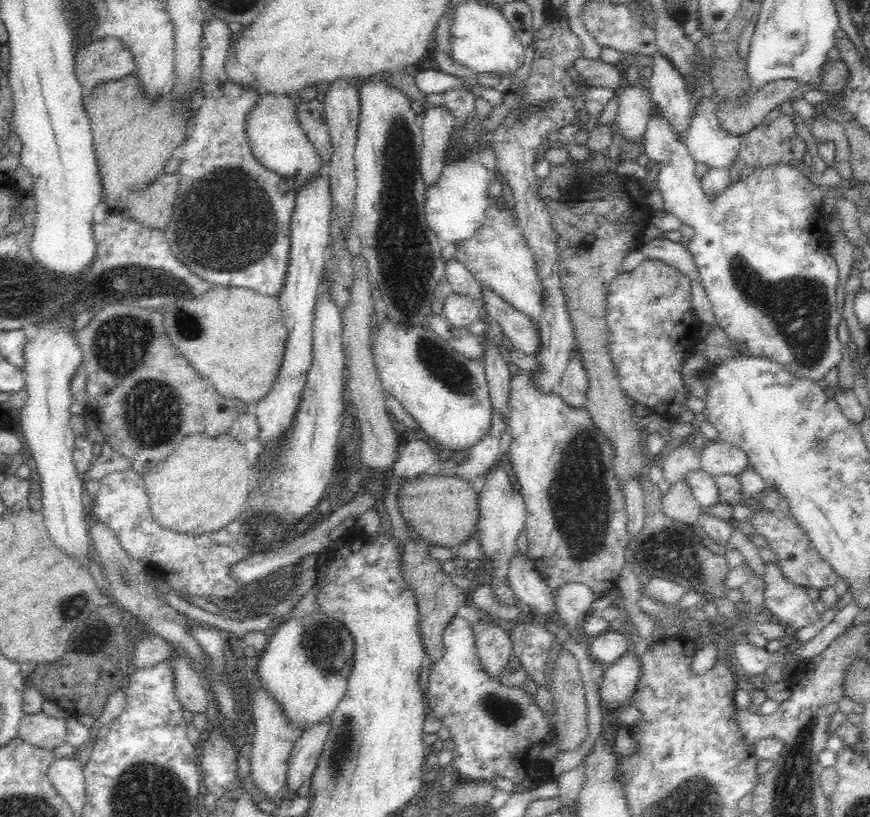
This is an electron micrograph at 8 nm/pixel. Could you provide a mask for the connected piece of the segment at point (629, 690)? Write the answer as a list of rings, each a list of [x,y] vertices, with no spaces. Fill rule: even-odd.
[[[628,649],[616,662],[604,668],[598,690],[602,712],[618,718],[628,705],[633,705],[633,692],[640,675],[641,662],[634,651]]]

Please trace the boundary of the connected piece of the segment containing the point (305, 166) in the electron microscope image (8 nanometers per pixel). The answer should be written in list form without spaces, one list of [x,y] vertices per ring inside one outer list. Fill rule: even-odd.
[[[262,93],[246,116],[246,136],[256,160],[287,181],[290,189],[304,186],[310,178],[324,170],[320,155],[306,137],[296,117],[296,105],[284,94]]]

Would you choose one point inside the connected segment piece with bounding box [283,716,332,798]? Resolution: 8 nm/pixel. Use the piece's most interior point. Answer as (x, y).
(303, 761)

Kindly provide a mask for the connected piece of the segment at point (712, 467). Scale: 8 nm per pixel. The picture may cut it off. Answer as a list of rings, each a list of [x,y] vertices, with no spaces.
[[[708,441],[701,449],[701,469],[713,477],[736,475],[750,467],[747,454],[738,447],[724,441]]]

